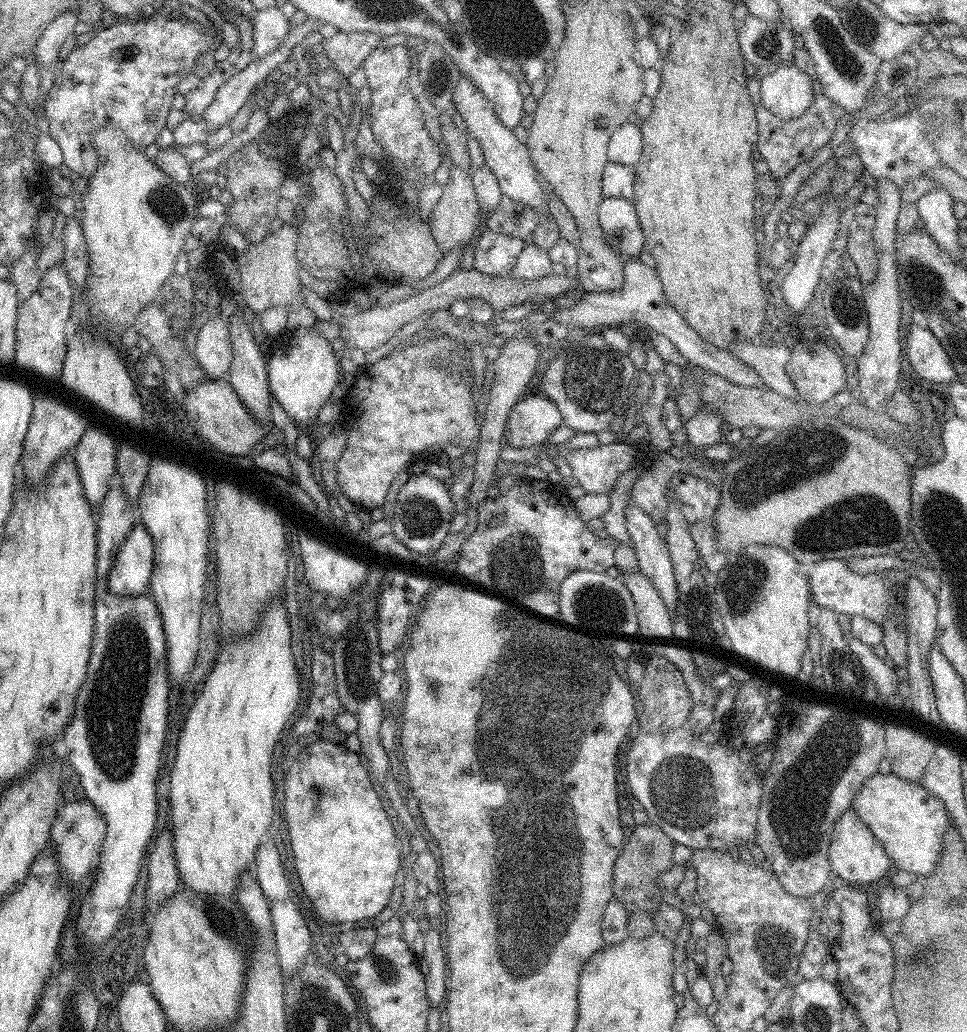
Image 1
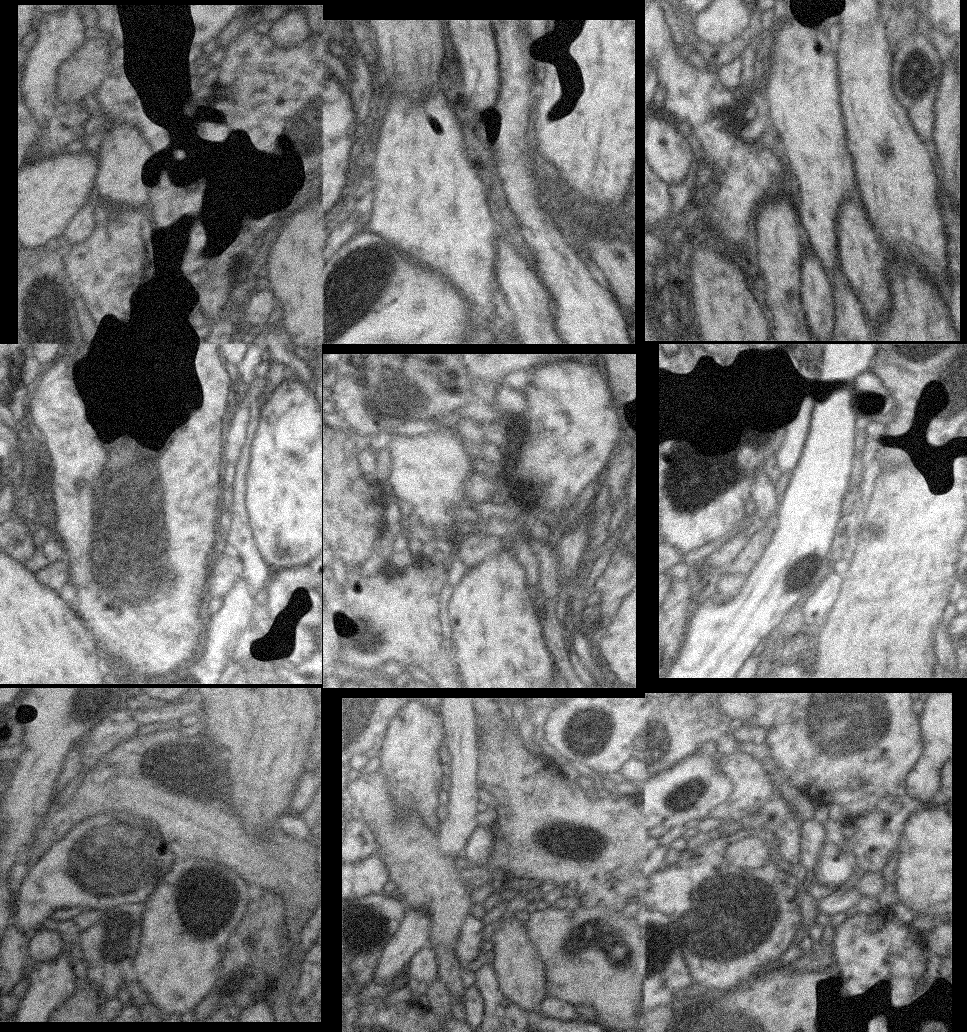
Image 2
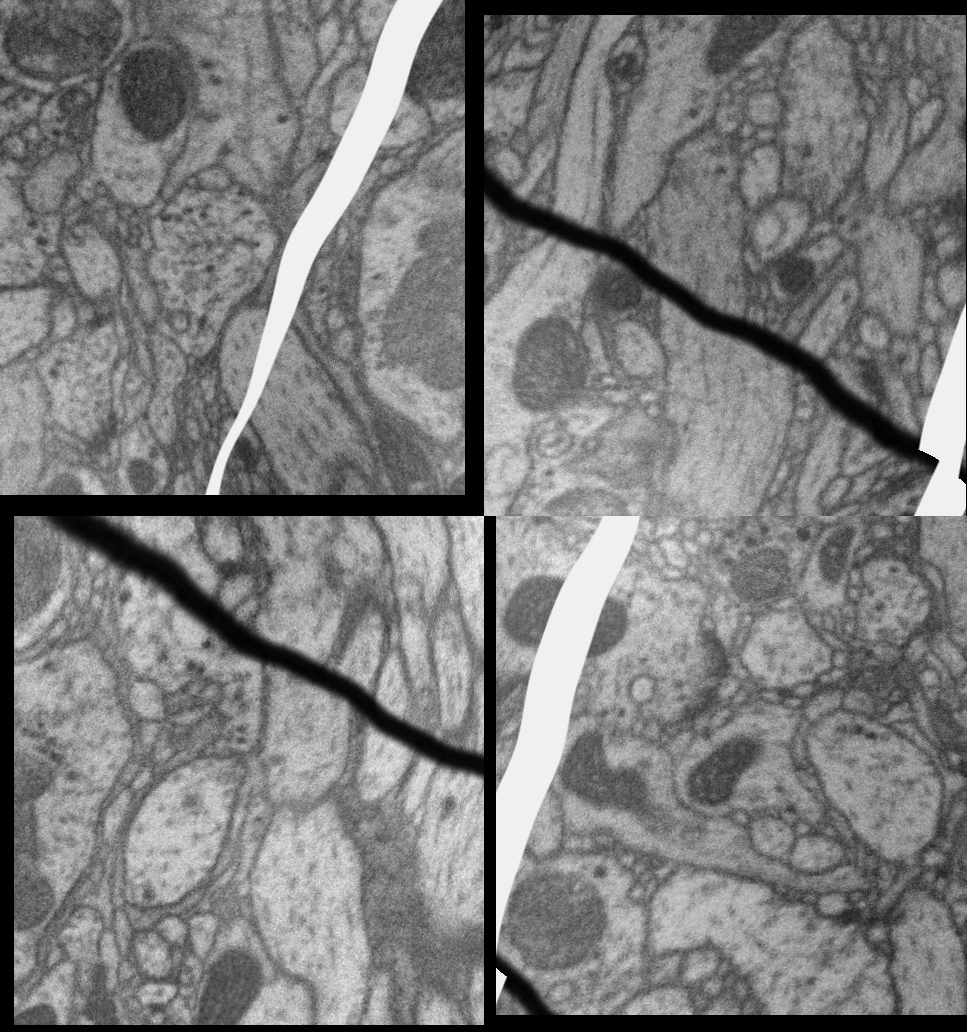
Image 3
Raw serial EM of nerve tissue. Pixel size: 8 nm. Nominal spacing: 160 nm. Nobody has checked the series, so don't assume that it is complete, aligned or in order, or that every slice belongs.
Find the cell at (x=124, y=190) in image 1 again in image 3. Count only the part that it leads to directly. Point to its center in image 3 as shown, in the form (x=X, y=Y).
(x=882, y=781)

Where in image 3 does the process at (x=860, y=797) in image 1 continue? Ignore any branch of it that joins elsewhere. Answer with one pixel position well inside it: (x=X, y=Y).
(x=12, y=319)

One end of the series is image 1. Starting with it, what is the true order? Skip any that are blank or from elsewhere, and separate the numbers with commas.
1, 2, 3

